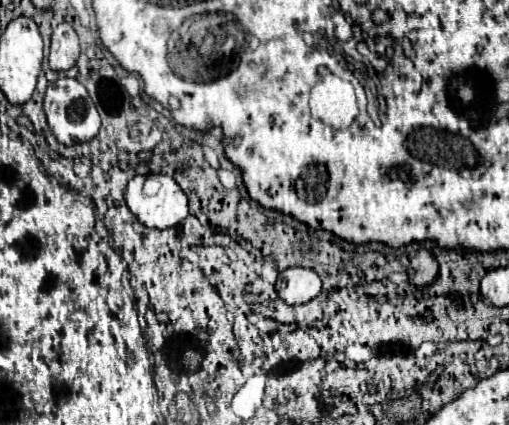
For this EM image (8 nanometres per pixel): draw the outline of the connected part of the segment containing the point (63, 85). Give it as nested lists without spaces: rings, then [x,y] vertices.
[[[60,77],[52,85],[48,85],[44,95],[44,111],[48,117],[48,127],[52,129],[54,137],[62,145],[76,145],[86,143],[98,135],[100,129],[100,115],[86,91],[84,85],[80,85],[76,79]]]

